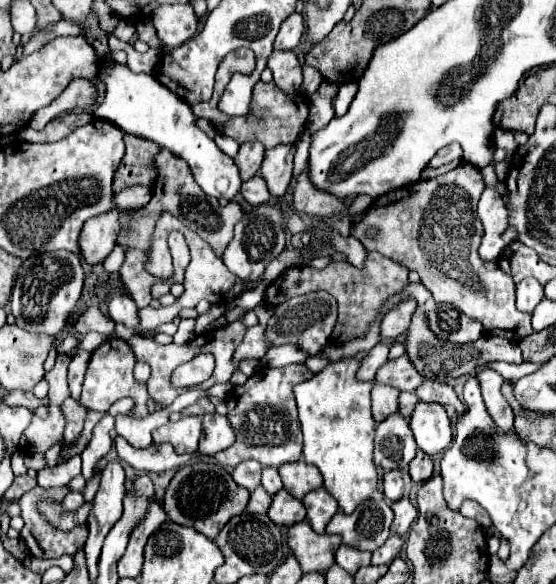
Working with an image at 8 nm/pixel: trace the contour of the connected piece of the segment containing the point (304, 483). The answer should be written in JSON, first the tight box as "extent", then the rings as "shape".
{"extent":[279,461,321,499],"shape":[[[303,461],[281,465],[279,475],[283,479],[283,489],[287,489],[297,499],[303,499],[309,491],[321,487],[319,469],[311,469],[311,465],[303,465]]]}

